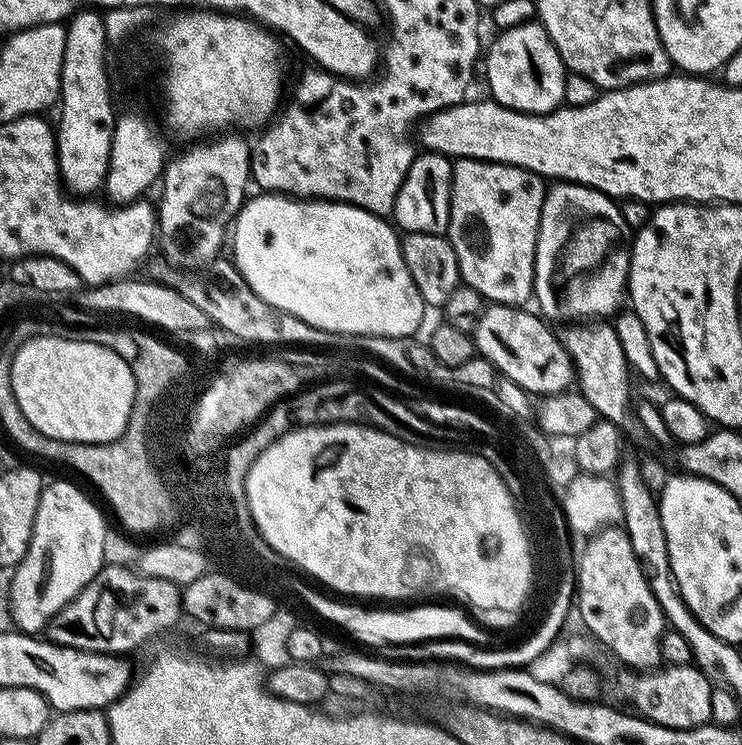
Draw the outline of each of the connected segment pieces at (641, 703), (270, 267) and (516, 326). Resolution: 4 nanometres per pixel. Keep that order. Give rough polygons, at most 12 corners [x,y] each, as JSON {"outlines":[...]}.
{"outlines":[[[692,664],[624,674],[620,692],[650,722],[710,721],[714,685]],[[256,194],[231,259],[341,338],[415,337],[426,305],[383,216]],[[489,303],[476,351],[533,397],[576,379],[535,311]]]}

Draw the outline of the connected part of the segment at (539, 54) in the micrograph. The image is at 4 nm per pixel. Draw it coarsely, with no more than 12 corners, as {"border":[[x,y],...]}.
{"border":[[539,22],[505,28],[482,60],[491,99],[544,116],[566,69]]}

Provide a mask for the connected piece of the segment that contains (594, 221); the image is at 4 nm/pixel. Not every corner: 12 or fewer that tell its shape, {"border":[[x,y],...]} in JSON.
{"border":[[584,184],[544,194],[532,291],[548,322],[615,317],[630,230]]}

